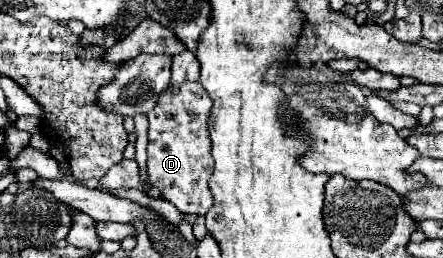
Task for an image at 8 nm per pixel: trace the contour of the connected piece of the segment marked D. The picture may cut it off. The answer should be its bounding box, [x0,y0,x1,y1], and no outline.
[147,81,215,215]

